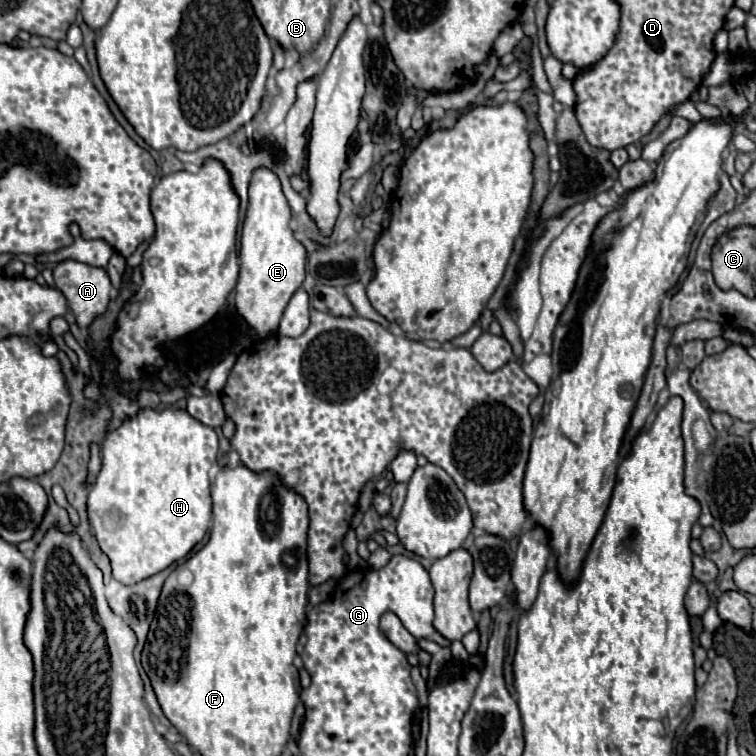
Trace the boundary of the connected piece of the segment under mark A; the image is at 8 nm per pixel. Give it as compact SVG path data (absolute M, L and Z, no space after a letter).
M65 259L53 267L53 279L75 313L79 327L87 329L87 325L107 309L111 281L103 267Z

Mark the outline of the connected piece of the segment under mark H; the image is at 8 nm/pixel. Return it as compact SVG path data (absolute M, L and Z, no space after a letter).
M145 409L111 431L101 445L101 471L87 493L87 515L99 549L111 561L113 577L123 585L139 583L183 559L207 533L211 519L209 469L217 461L217 435L187 411Z

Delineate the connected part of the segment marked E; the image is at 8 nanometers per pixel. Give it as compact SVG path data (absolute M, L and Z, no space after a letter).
M257 169L249 185L249 205L243 223L241 251L239 251L241 275L235 289L237 313L247 321L251 339L255 341L277 333L281 315L289 299L305 279L307 253L305 247L293 237L289 221L291 209L281 191L277 175L271 173L269 169Z

